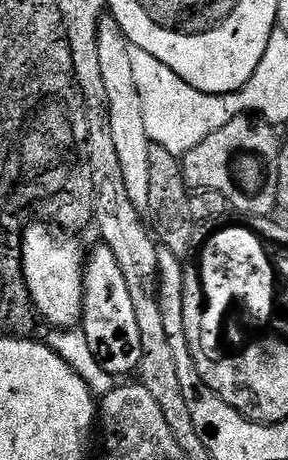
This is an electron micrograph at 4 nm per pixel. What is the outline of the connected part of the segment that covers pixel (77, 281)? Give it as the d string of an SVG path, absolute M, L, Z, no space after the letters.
M33 222L37 224L31 225L31 223L24 229L21 237L21 269L25 275L25 285L27 290L31 294L33 299L33 306L37 309L37 315L42 321L45 320L49 323L50 329L76 329L80 325L82 312L84 310L84 298L85 298L85 267L87 265L87 252L86 249L81 249L81 244L76 240L76 235L70 234L68 231L62 230L60 227L54 226L49 222Z

